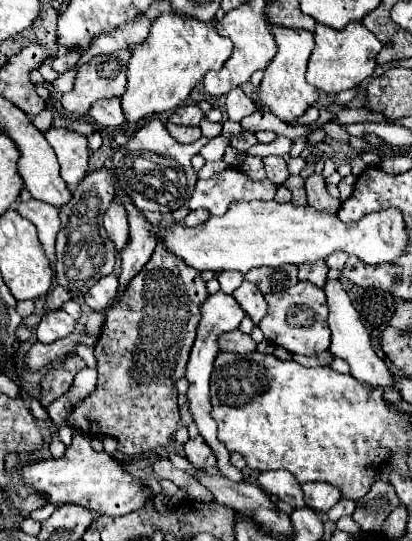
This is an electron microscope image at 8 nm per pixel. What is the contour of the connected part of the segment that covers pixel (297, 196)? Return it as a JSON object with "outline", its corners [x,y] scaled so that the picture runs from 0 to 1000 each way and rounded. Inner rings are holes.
{"outline":[[[706,322],[701,333],[697,333],[687,344],[697,344],[697,348],[706,351],[706,359],[711,359],[711,370],[706,370],[706,373],[711,373],[711,377],[726,377],[726,381],[745,377],[745,366],[740,366],[740,336],[735,336],[731,325]]]}

